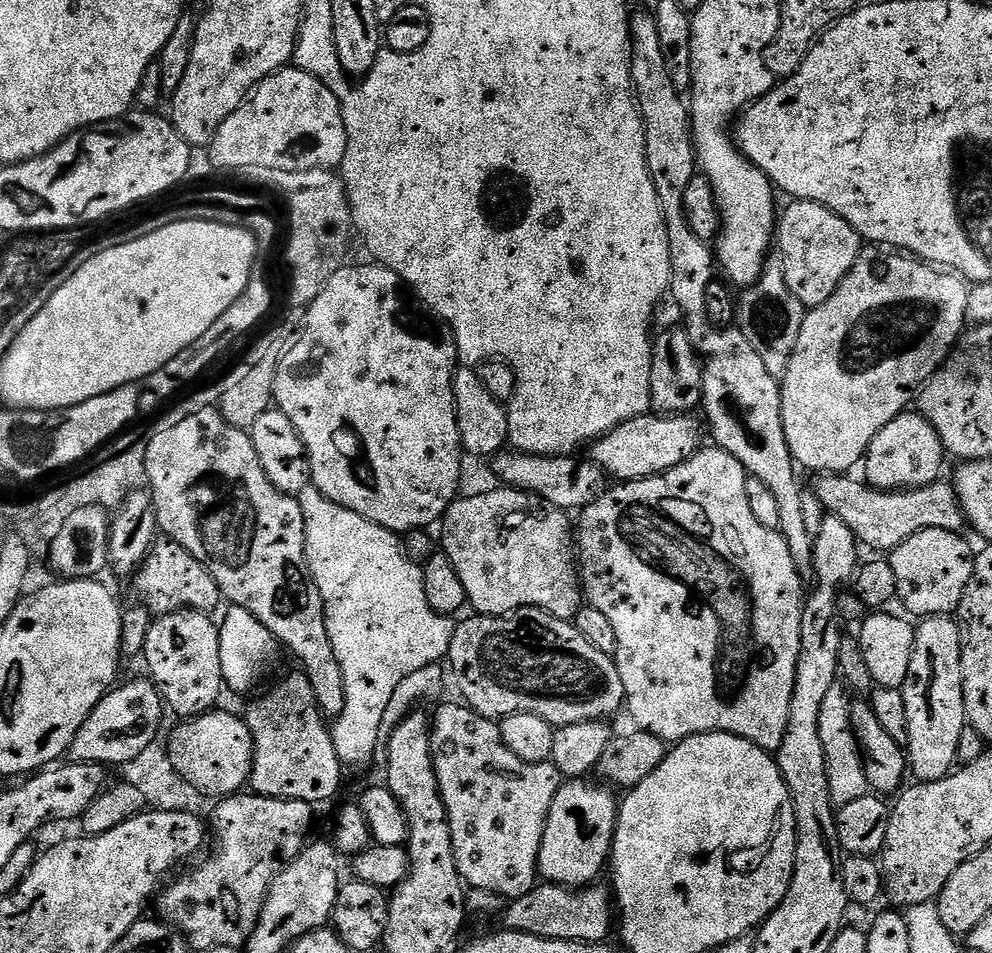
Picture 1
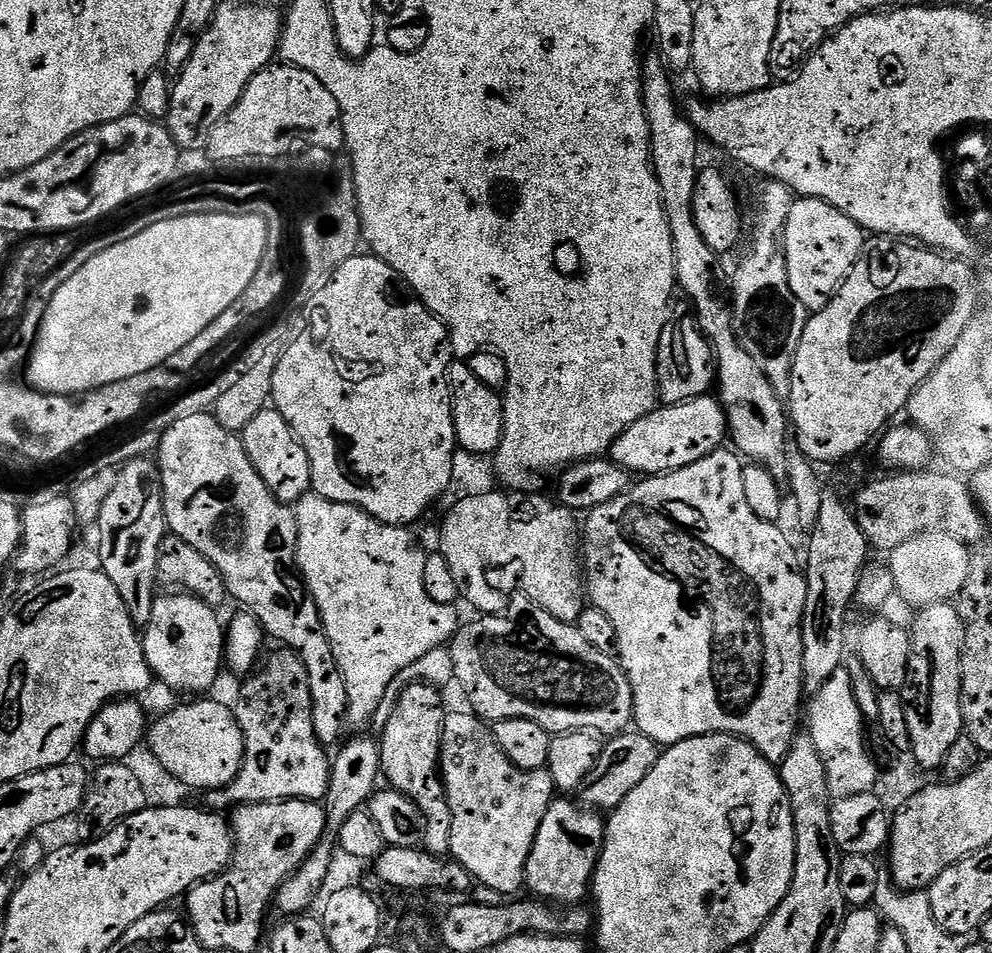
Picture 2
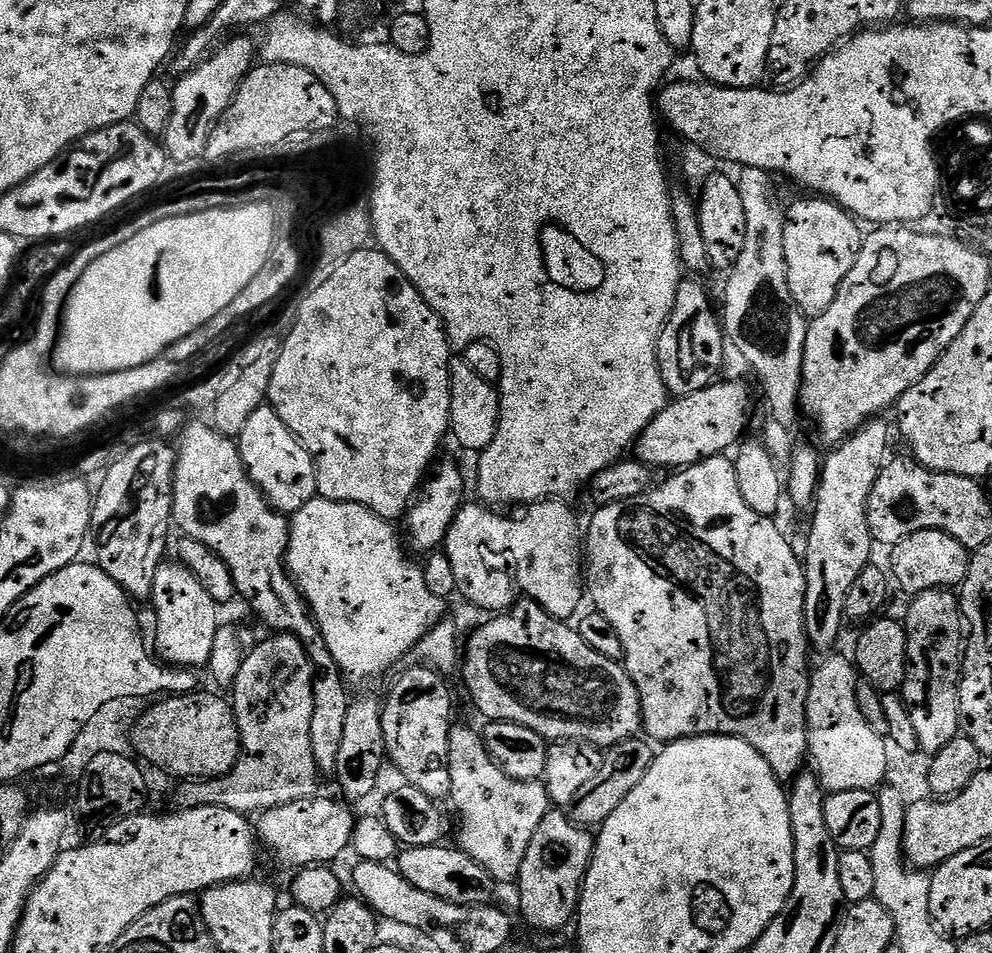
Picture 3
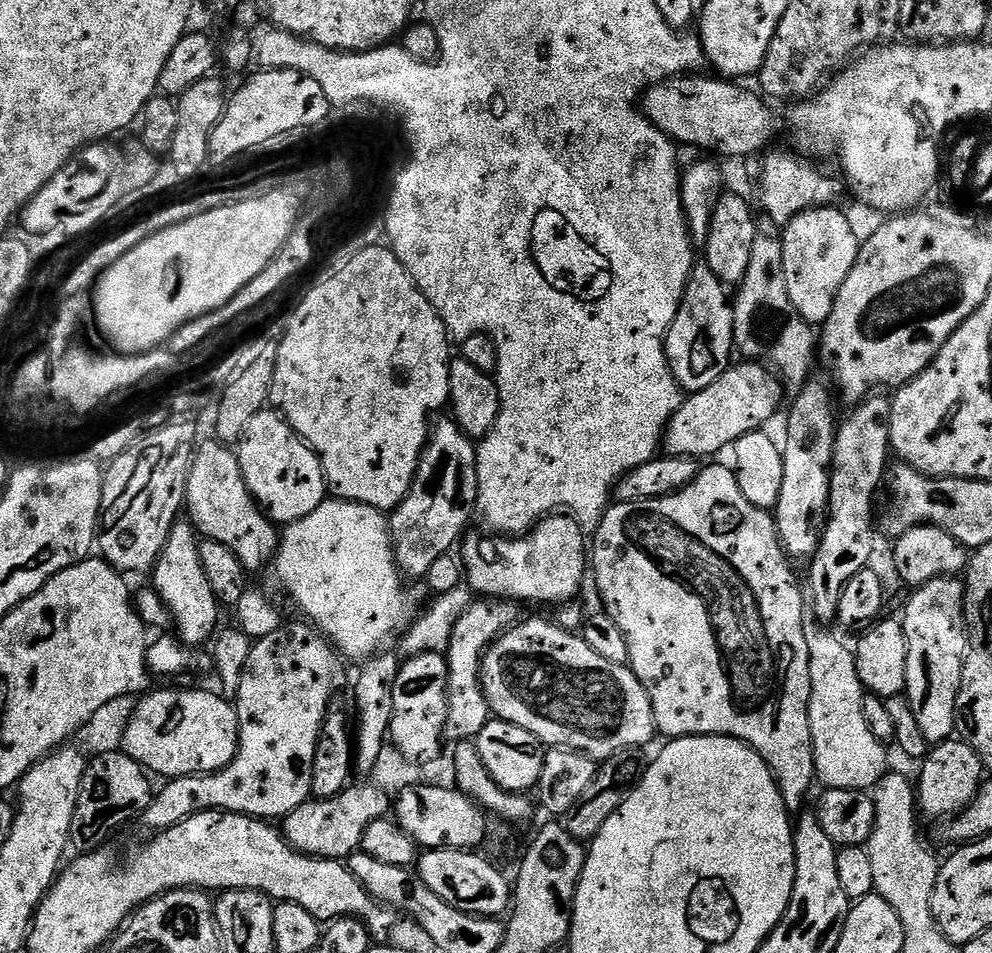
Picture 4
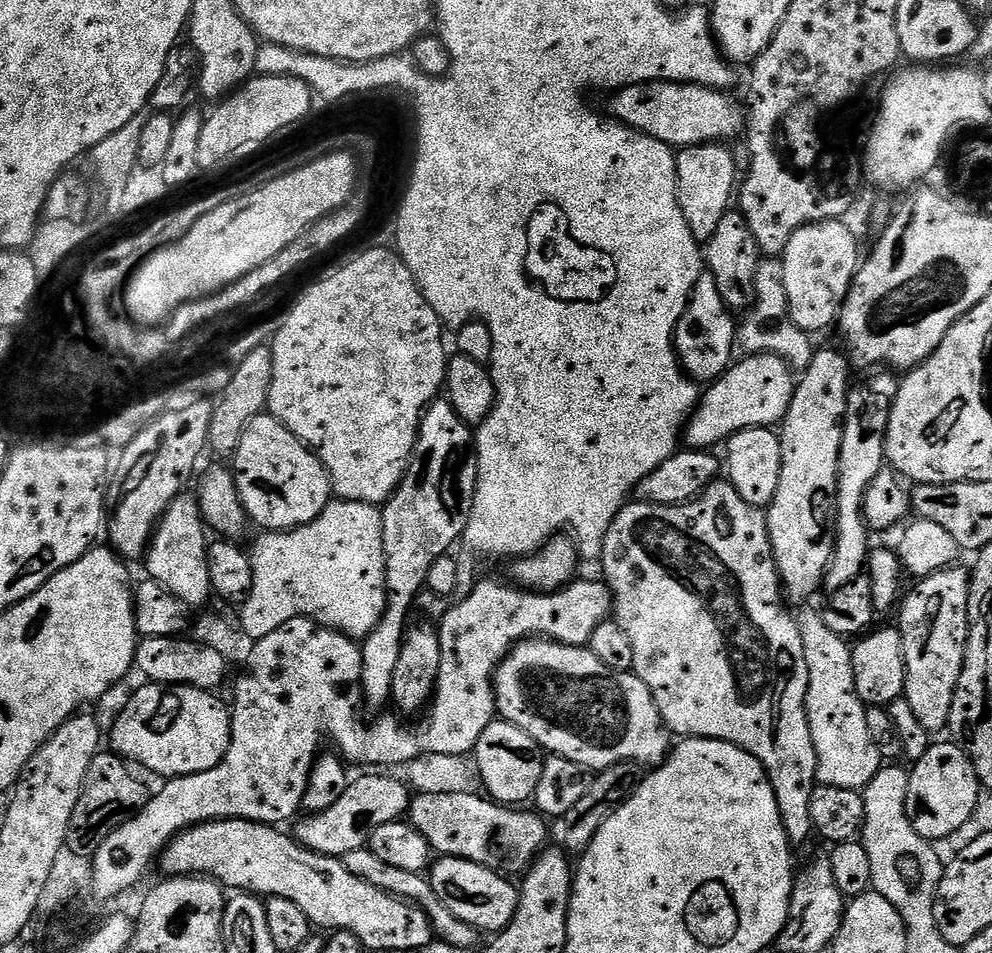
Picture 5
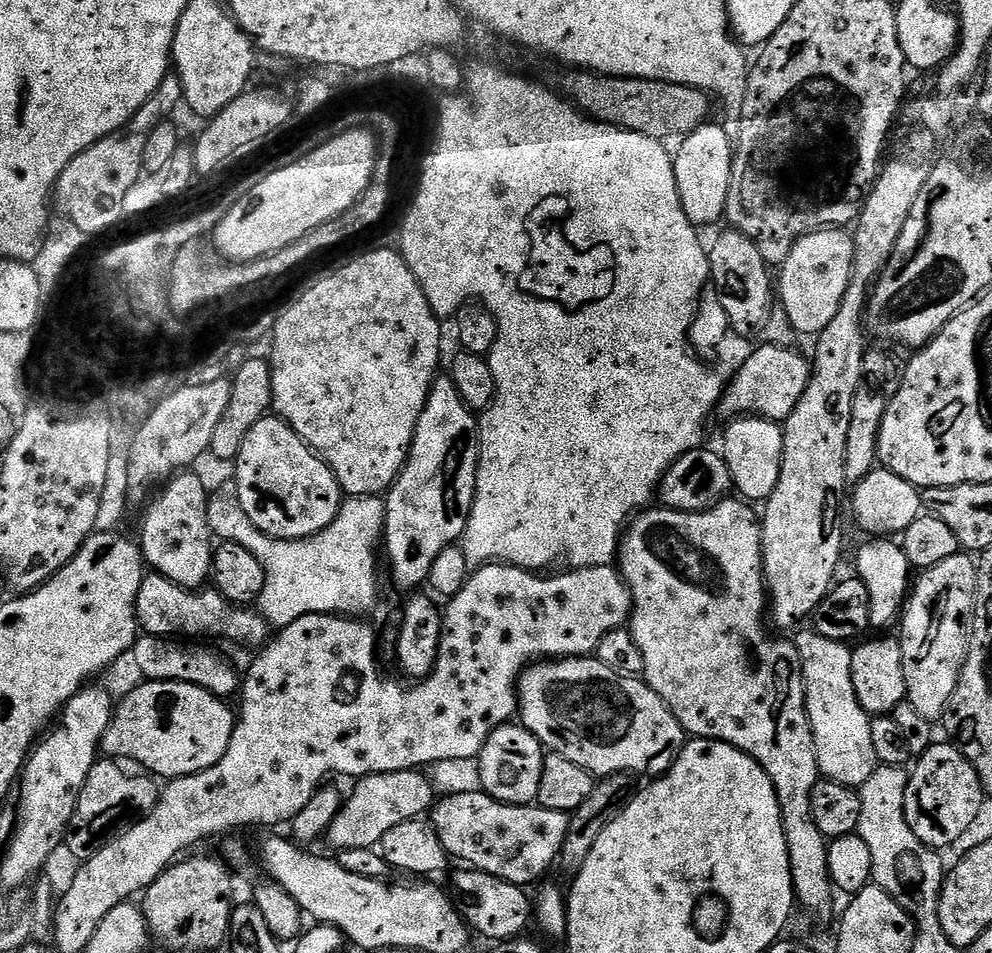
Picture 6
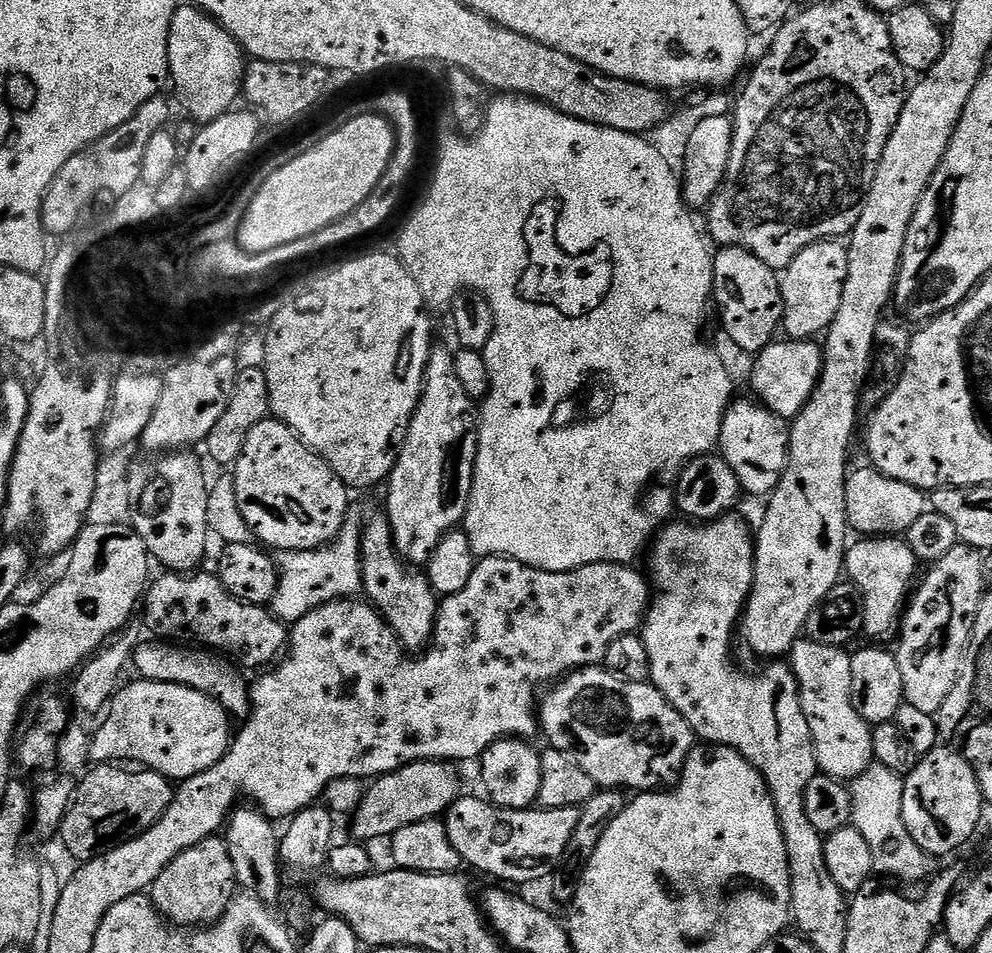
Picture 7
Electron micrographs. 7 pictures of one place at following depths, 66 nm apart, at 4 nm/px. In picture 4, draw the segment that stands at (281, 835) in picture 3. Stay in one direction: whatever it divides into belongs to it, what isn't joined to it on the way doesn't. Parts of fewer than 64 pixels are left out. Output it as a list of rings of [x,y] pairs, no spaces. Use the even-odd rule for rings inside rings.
[[[360,782],[355,786],[349,786],[344,789],[342,794],[338,794],[329,800],[309,799],[308,803],[298,806],[289,816],[283,817],[282,831],[285,840],[292,845],[298,852],[306,856],[319,856],[322,860],[339,860],[352,855],[360,848],[362,838],[366,834],[366,828],[375,820],[383,820],[390,812],[390,796],[380,789],[376,788],[372,782]]]

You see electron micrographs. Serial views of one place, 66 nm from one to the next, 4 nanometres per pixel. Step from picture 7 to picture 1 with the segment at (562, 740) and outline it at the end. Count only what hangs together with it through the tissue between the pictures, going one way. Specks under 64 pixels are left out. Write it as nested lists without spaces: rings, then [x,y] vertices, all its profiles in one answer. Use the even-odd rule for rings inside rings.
[[[526,607],[520,611],[514,612],[507,616],[483,616],[472,614],[469,620],[460,620],[456,625],[456,633],[448,647],[447,663],[452,663],[452,672],[450,668],[450,676],[456,679],[456,684],[460,687],[463,703],[473,708],[480,716],[485,716],[488,720],[499,721],[501,718],[514,714],[515,712],[525,712],[526,714],[538,714],[538,718],[546,718],[546,722],[550,722],[553,726],[563,726],[566,724],[581,724],[587,720],[607,721],[608,716],[612,716],[616,711],[625,707],[624,687],[622,686],[622,678],[618,678],[618,670],[616,669],[616,661],[611,656],[602,654],[602,650],[590,646],[590,642],[586,642],[586,638],[582,638],[582,634],[578,634],[575,623],[559,620],[551,616],[548,611],[541,608]]]

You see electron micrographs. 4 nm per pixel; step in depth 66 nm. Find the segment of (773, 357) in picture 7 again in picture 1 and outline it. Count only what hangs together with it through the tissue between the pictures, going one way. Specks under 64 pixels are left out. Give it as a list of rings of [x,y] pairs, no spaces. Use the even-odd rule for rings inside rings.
[[[649,414],[630,418],[630,422],[622,422],[595,441],[590,448],[590,458],[616,482],[641,480],[669,472],[683,460],[690,459],[701,447],[700,428],[690,417],[688,414]]]

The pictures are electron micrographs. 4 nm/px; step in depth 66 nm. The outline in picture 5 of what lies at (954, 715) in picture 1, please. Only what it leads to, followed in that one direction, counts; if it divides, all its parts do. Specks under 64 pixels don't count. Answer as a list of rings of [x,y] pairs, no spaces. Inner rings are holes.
[[[960,567],[943,568],[941,572],[923,577],[917,583],[920,585],[909,596],[907,593],[903,597],[898,608],[898,613],[900,612],[898,627],[904,636],[904,657],[906,658],[903,699],[910,702],[918,722],[922,722],[922,726],[926,726],[926,730],[933,734],[939,734],[940,731],[943,733],[948,727],[950,710],[954,702],[954,690],[958,686],[958,678],[964,669],[964,651],[968,645],[968,603],[972,582],[969,569]]]

